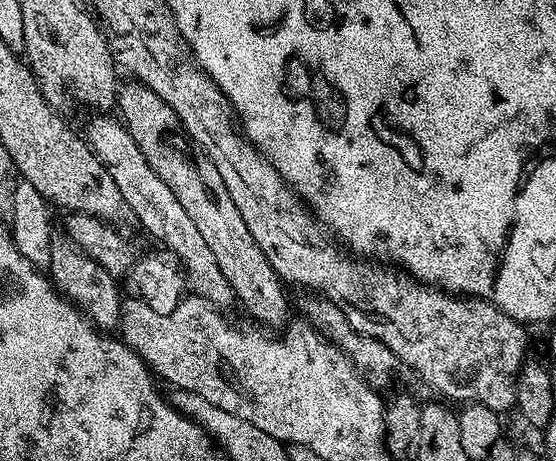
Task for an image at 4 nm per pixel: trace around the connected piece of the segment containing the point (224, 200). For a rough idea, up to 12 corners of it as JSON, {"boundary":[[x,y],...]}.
{"boundary":[[141,81],[115,108],[206,238],[237,302],[272,331],[285,282],[218,167]]}

